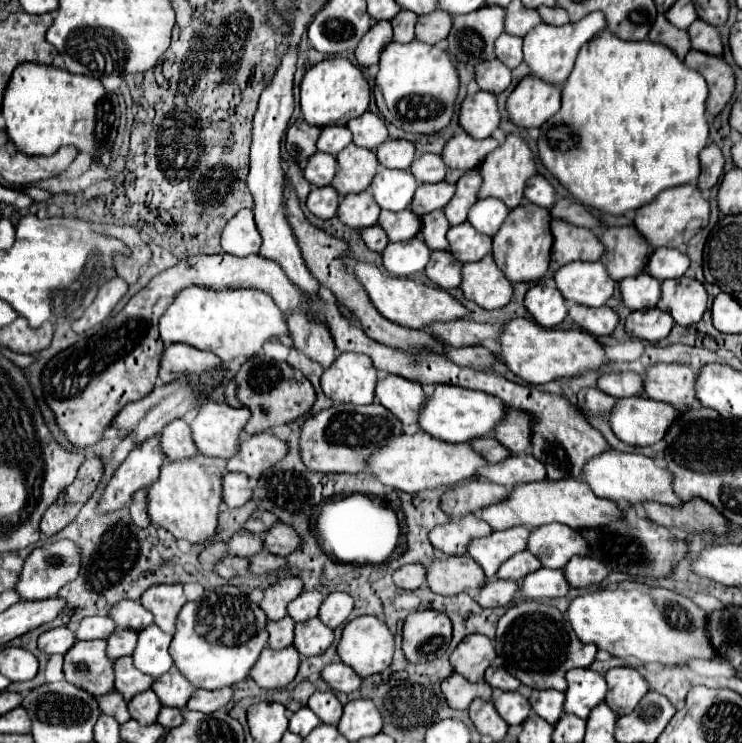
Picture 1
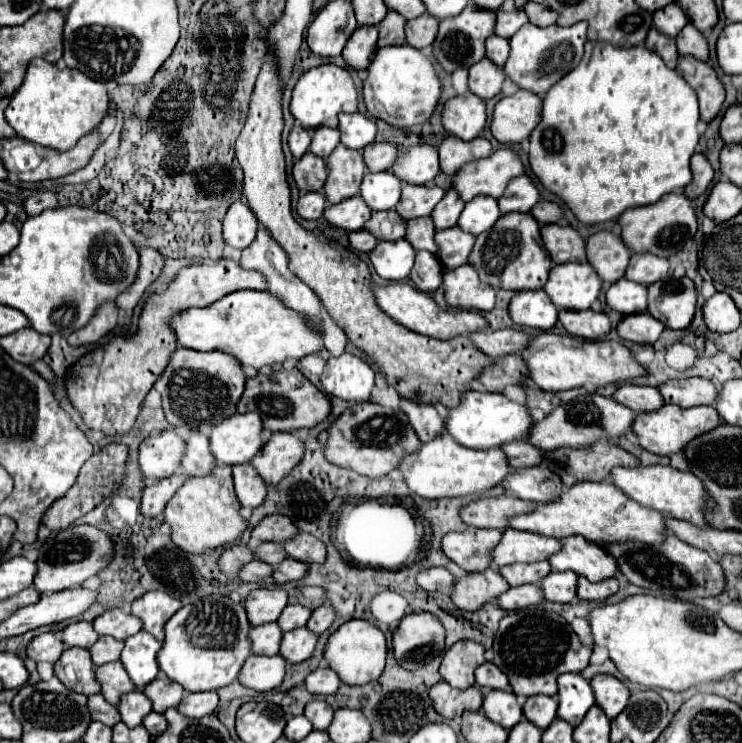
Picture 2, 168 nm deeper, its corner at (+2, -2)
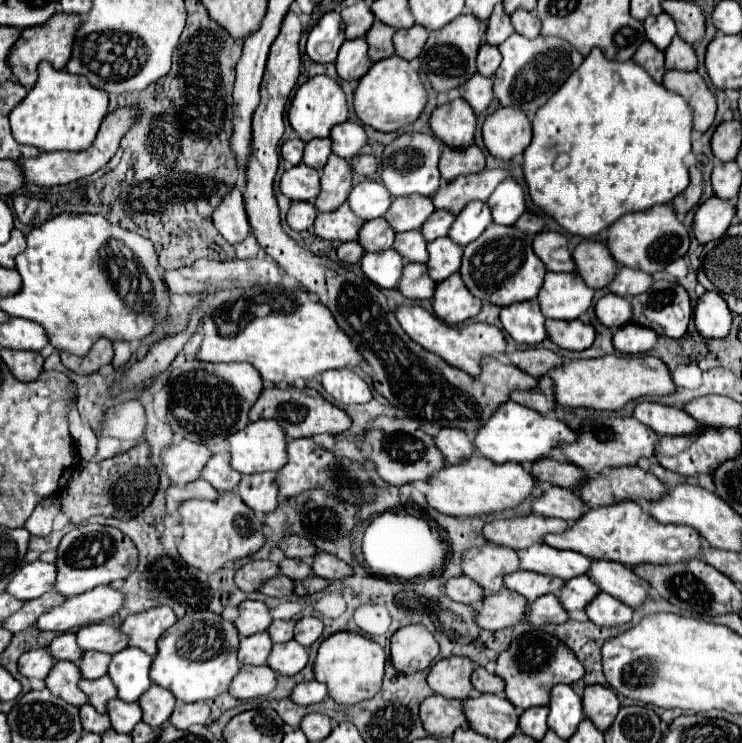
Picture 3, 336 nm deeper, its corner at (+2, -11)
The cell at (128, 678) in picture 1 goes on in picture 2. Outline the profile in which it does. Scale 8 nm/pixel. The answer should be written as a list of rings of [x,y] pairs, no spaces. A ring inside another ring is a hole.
[[[120,661],[108,663],[108,665],[100,665],[96,667],[96,677],[102,685],[102,695],[108,703],[118,705],[120,697],[126,693],[136,691],[138,687],[132,683],[132,679],[128,679],[128,673],[124,671],[124,665]]]

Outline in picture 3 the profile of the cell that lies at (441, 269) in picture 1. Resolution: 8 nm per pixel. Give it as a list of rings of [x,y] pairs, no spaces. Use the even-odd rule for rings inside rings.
[[[408,262],[404,266],[404,272],[402,272],[402,278],[400,278],[398,290],[406,298],[410,298],[410,300],[432,298],[432,294],[434,294],[434,282],[428,276],[426,264],[412,264],[412,262]]]

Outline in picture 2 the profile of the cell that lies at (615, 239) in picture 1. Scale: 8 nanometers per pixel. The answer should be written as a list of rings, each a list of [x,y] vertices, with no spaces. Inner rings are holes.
[[[598,231],[588,237],[588,263],[596,269],[602,281],[618,281],[624,277],[632,251],[624,245],[620,235]]]

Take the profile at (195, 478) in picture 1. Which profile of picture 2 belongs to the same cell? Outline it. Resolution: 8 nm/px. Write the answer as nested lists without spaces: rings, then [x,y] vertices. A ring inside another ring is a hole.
[[[216,465],[204,477],[188,477],[172,495],[164,509],[164,523],[172,527],[172,541],[188,553],[206,553],[210,549],[234,543],[246,529],[246,521],[238,513],[240,503],[234,495],[232,471],[228,465]]]

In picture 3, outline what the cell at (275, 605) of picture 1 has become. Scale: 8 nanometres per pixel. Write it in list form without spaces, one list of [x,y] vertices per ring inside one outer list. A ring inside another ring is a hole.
[[[260,600],[242,602],[238,606],[238,618],[234,620],[234,624],[236,624],[236,630],[240,636],[252,636],[252,634],[268,630],[268,626],[272,624],[268,606]]]

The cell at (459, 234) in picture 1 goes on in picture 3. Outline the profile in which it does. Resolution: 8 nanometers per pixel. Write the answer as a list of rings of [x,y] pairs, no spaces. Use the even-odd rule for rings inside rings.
[[[448,236],[434,240],[428,244],[428,276],[434,282],[442,282],[446,280],[450,274],[458,272],[460,268],[460,260],[462,260],[462,248],[452,242]]]

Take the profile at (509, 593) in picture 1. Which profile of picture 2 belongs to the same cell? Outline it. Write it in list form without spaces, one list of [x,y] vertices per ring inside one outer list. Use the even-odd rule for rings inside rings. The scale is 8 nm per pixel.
[[[520,585],[520,587],[510,587],[504,595],[500,595],[498,605],[506,611],[514,611],[514,609],[522,609],[528,605],[538,605],[542,601],[544,597],[538,585]]]

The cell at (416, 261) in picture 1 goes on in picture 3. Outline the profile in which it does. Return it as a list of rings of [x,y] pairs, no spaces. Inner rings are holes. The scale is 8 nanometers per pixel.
[[[384,250],[384,252],[366,252],[360,260],[360,268],[366,278],[370,278],[380,288],[396,288],[402,276],[404,258],[398,252]]]

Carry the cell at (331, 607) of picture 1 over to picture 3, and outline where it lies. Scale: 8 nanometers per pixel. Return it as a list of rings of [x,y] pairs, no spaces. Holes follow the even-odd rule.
[[[314,616],[300,618],[296,622],[296,636],[294,638],[296,638],[298,644],[302,644],[302,646],[308,648],[312,642],[316,642],[320,638],[322,630],[324,630],[324,624],[318,618],[314,618]]]

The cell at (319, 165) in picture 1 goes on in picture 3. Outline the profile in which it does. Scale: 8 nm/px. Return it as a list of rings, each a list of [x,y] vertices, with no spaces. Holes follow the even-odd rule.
[[[298,164],[286,170],[280,178],[280,192],[290,200],[304,200],[312,202],[316,194],[320,194],[320,174],[318,170]]]

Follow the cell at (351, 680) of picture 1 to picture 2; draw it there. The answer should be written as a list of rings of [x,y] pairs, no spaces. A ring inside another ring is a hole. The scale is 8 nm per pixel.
[[[330,667],[316,669],[306,677],[306,689],[314,695],[334,695],[338,693],[342,681]]]

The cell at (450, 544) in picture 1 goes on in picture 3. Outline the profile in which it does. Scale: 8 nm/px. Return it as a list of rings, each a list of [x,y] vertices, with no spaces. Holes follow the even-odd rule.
[[[488,542],[464,554],[462,570],[468,578],[476,580],[486,594],[496,594],[504,588],[504,576],[520,570],[520,558],[512,548]]]

